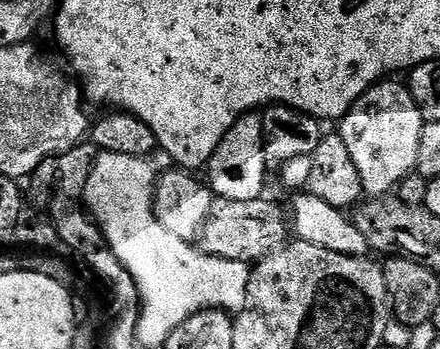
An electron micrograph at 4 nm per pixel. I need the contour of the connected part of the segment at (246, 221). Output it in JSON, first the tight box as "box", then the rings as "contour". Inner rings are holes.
{"box":[201,197,289,265],"contour":[[[268,197],[251,201],[231,201],[212,198],[209,217],[201,232],[201,250],[206,255],[216,255],[218,259],[241,261],[254,265],[278,251],[289,239],[289,215]]]}

